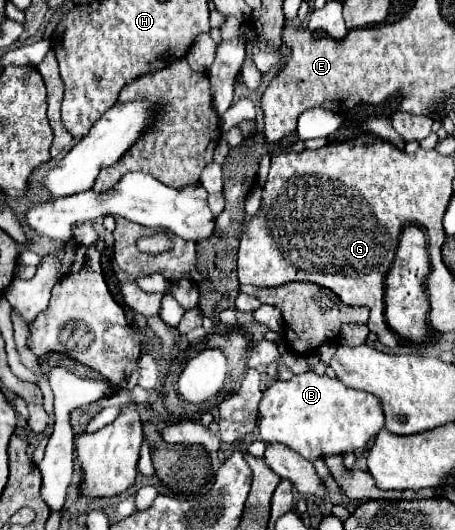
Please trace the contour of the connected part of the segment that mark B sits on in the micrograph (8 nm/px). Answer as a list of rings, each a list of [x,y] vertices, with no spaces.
[[[307,371],[291,381],[273,383],[259,403],[259,435],[263,441],[281,441],[309,461],[361,453],[371,437],[383,429],[379,401],[367,391],[355,391],[339,379]]]

